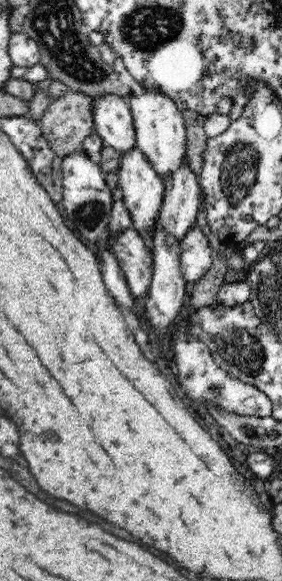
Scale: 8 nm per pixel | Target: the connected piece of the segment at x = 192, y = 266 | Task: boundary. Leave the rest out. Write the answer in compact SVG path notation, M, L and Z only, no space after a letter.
M194 224L180 243L179 268L186 283L200 281L212 266L214 250L210 248L206 234Z

